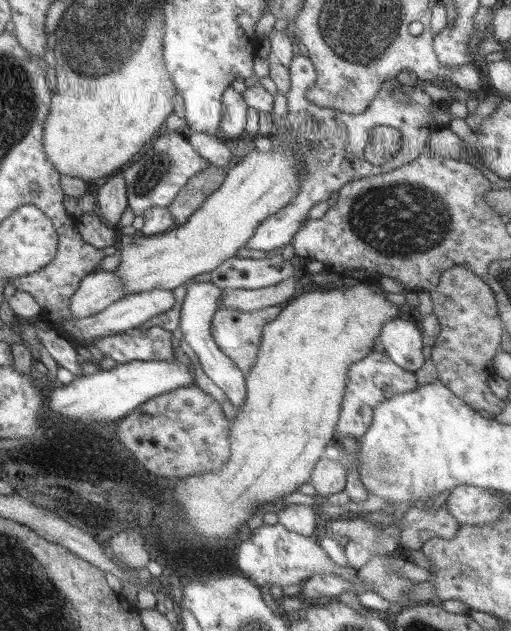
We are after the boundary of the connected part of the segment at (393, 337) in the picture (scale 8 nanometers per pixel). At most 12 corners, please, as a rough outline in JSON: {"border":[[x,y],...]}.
{"border":[[396,318],[378,341],[402,369],[424,365],[423,332]]}

